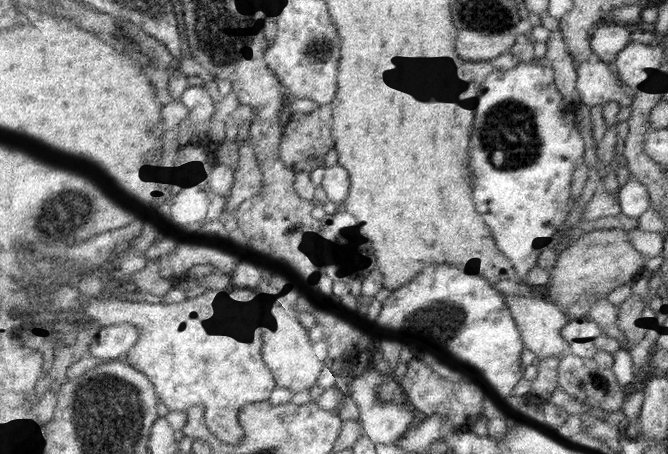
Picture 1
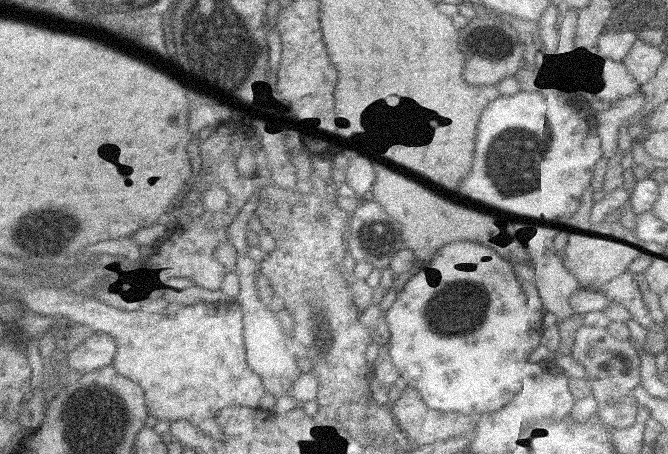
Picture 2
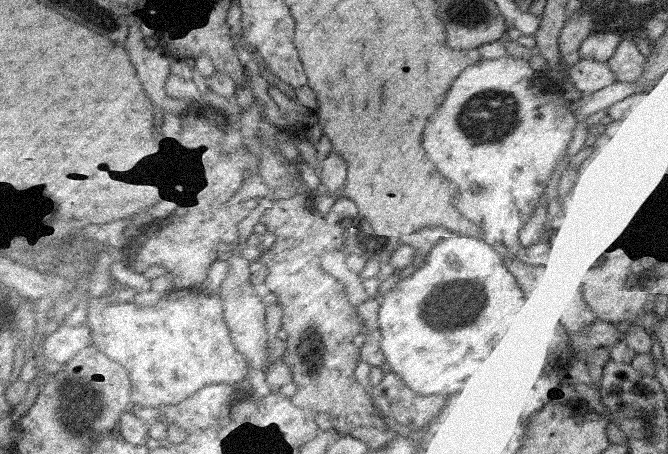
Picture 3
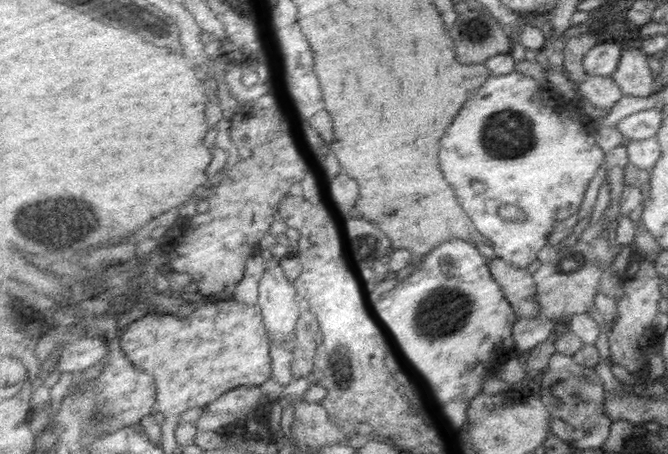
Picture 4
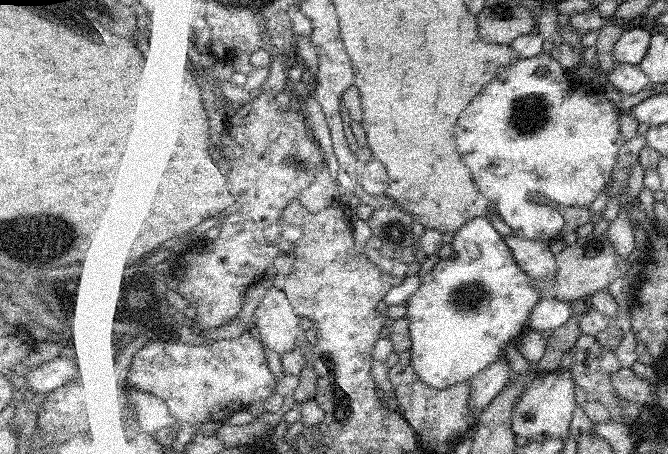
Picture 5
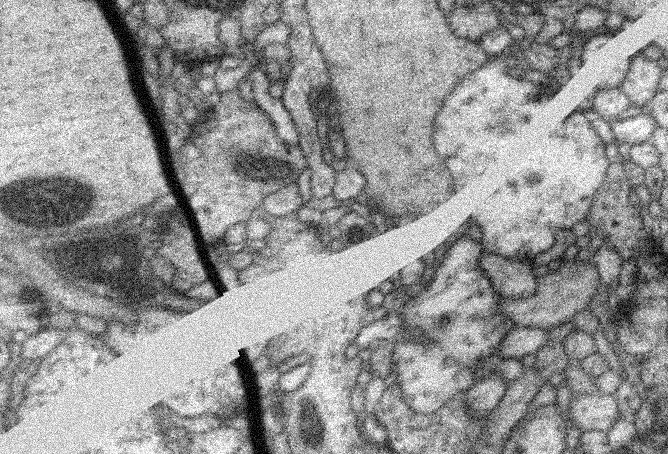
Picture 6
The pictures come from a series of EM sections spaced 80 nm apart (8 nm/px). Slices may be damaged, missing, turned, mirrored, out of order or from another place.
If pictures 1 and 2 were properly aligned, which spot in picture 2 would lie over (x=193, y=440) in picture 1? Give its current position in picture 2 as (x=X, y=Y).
(x=183, y=446)

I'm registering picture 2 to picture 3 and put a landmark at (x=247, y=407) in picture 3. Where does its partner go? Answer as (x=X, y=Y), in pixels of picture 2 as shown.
(x=264, y=426)

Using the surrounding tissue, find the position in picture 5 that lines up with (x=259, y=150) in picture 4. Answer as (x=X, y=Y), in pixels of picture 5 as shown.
(x=260, y=149)

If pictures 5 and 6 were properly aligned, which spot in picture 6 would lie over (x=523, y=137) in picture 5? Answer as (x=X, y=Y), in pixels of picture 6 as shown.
(x=501, y=143)

